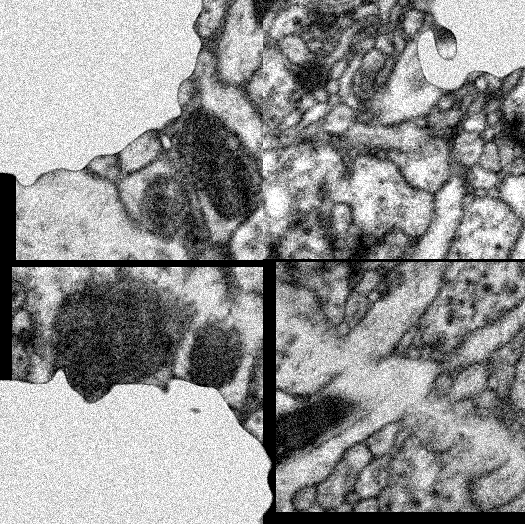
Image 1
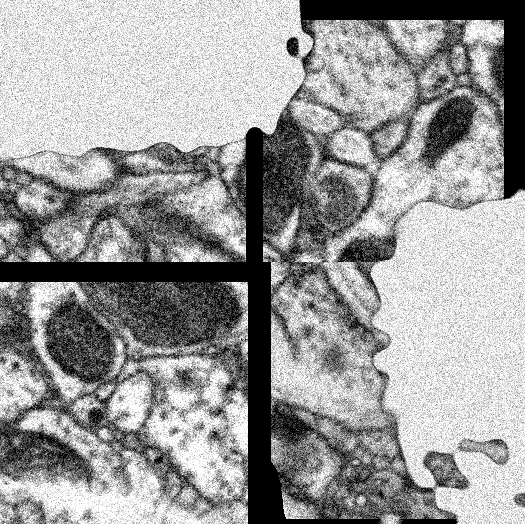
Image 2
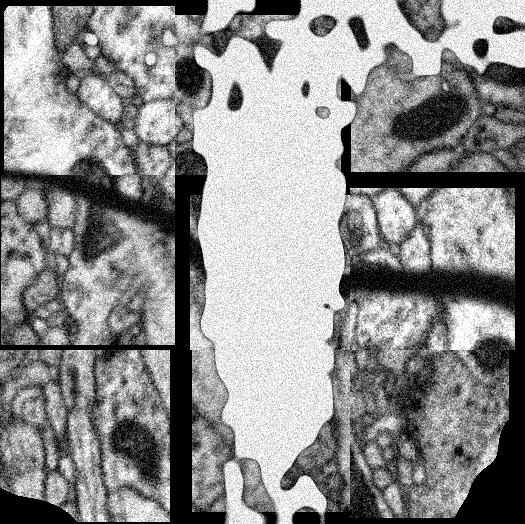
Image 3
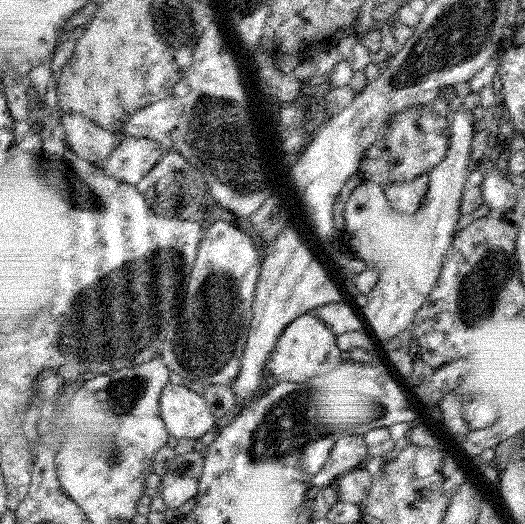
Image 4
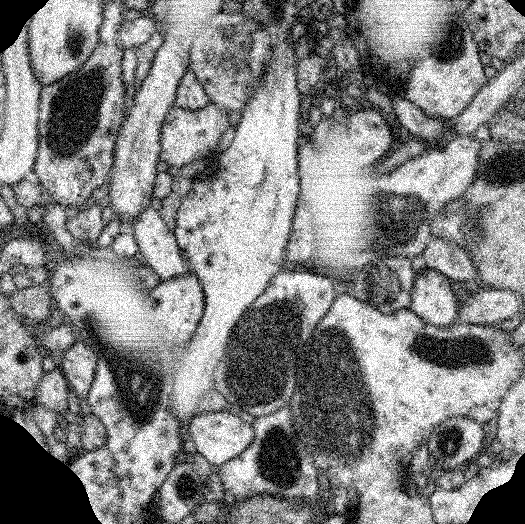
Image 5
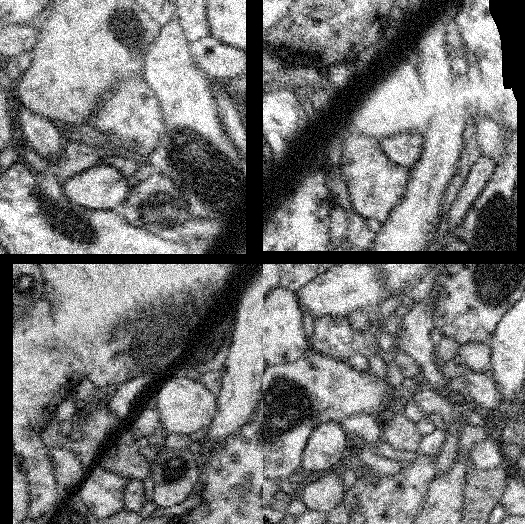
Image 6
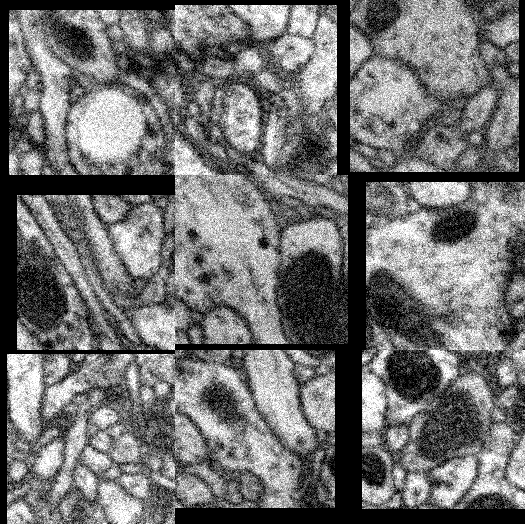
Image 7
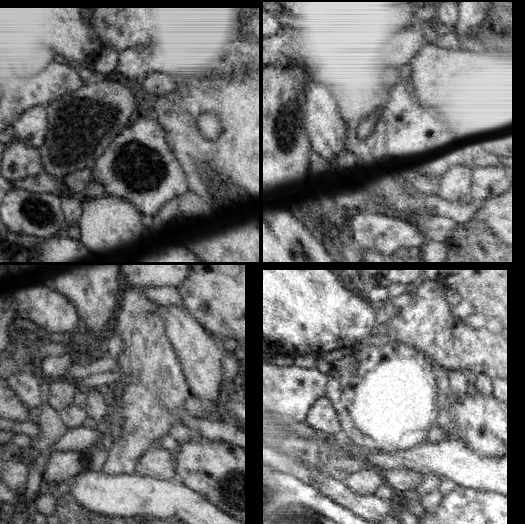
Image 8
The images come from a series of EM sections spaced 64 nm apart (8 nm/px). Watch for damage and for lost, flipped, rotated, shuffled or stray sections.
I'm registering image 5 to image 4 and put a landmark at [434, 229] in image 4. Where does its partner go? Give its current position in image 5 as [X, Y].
[149, 102]

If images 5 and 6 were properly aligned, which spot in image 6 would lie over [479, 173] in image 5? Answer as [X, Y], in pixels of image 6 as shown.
[150, 58]

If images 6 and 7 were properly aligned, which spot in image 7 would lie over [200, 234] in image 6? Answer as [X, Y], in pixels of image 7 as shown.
[326, 206]

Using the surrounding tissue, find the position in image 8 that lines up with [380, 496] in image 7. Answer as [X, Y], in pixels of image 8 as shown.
[12, 205]

